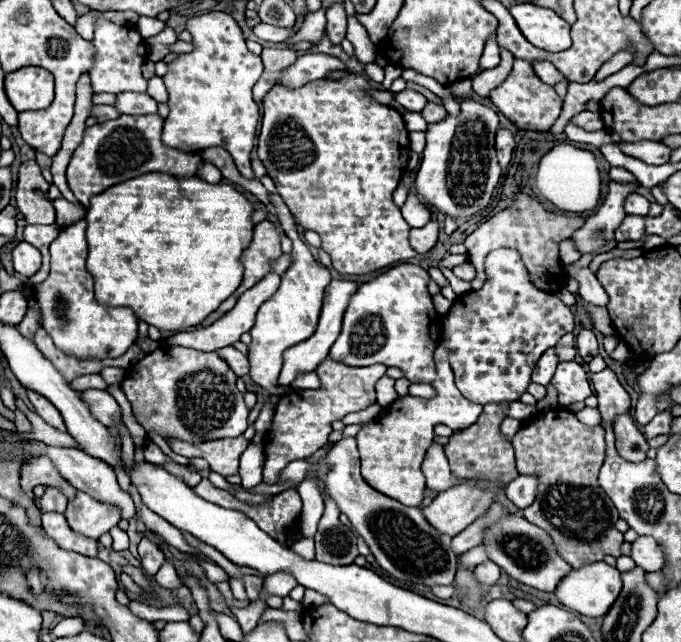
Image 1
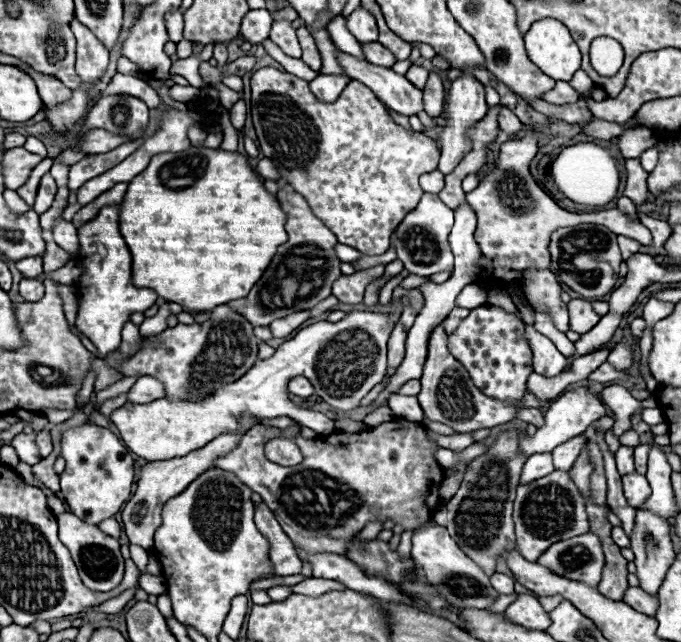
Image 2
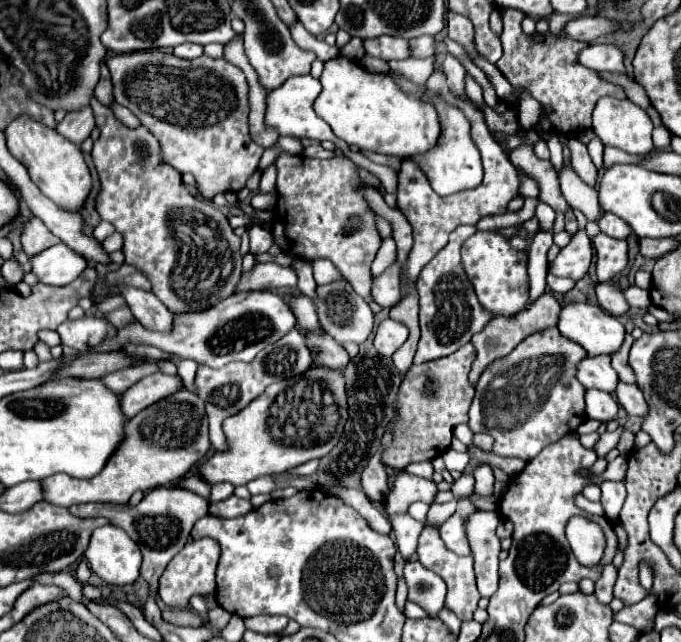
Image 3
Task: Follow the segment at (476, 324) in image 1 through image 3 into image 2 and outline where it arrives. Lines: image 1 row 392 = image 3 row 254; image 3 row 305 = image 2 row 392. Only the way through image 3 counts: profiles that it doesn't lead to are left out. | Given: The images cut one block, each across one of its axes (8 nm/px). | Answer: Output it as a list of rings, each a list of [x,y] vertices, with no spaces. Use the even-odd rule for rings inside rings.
[[[482,304],[470,310],[458,328],[448,334],[448,350],[468,370],[472,382],[482,394],[500,402],[524,398],[526,380],[532,374],[532,350],[524,336],[524,322],[520,316],[490,304]]]

